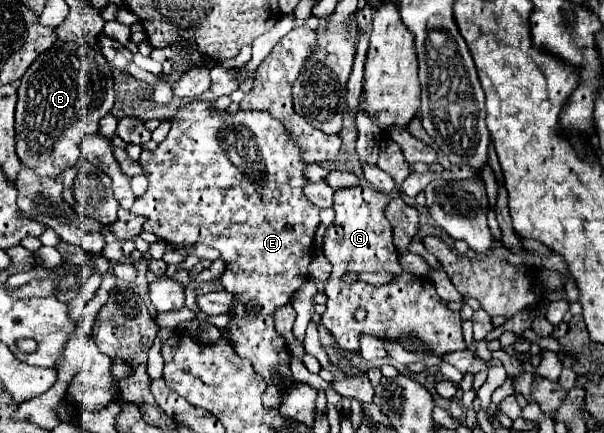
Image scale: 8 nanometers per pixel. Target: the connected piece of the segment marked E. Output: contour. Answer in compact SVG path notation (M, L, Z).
M192 101L188 103L186 107L182 107L176 117L172 119L172 127L170 127L170 133L168 137L154 149L154 151L142 151L142 155L138 157L138 163L140 167L144 169L144 175L148 177L148 189L142 197L138 197L132 205L132 213L140 213L146 217L146 223L144 223L144 231L150 231L154 233L158 239L166 241L168 245L174 245L174 247L190 247L190 245L196 245L196 243L204 243L208 247L214 247L222 253L222 259L226 263L226 269L220 277L220 285L224 287L224 291L232 293L234 295L234 303L232 303L232 309L230 309L230 315L232 315L232 321L228 323L228 327L222 331L224 339L234 347L234 351L240 355L240 357L246 357L254 371L264 377L266 381L266 393L262 397L262 405L266 409L280 409L282 405L282 389L278 387L276 383L276 377L282 381L282 383L298 383L294 377L292 377L292 371L290 371L290 353L286 351L288 349L288 339L282 337L276 327L274 327L274 311L282 305L288 305L292 301L292 295L300 289L300 285L304 281L308 281L308 265L312 261L312 245L314 245L314 235L316 235L316 229L318 229L318 223L320 223L320 209L302 193L302 187L308 183L306 177L302 175L302 169L306 167L300 159L302 151L296 147L294 139L286 133L286 129L282 127L280 121L276 121L270 113L264 113L264 111L236 111L236 113L226 113L226 111L212 111L210 109L210 103L208 101Z

